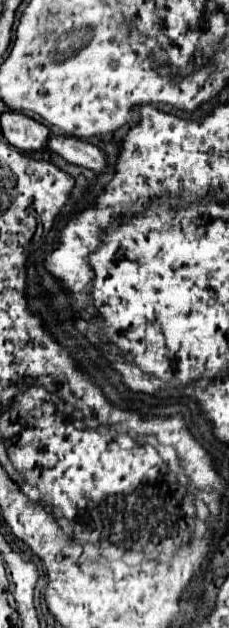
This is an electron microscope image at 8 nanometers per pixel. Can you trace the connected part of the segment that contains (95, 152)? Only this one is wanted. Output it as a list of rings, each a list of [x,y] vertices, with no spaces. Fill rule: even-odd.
[[[50,134],[48,148],[76,166],[84,166],[84,168],[90,168],[94,172],[104,172],[108,168],[106,154],[98,146],[84,142],[80,138]]]

